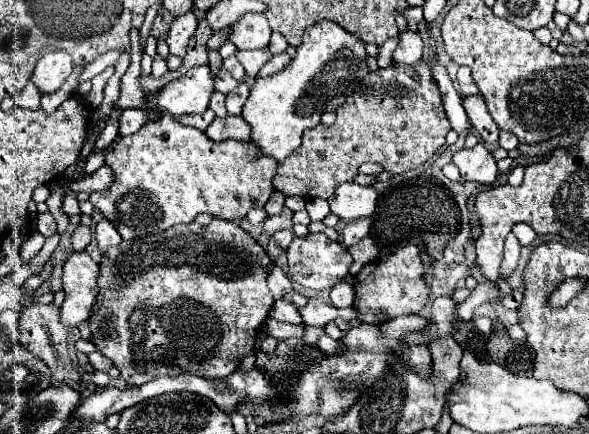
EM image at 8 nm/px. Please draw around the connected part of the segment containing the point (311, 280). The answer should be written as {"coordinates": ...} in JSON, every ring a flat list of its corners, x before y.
{"coordinates":[[309,234,305,238,293,238,291,246,287,248,287,260,289,260,289,274,293,276,295,282,317,292,329,292,333,286,345,280,353,256,339,242,331,242,325,234]]}

